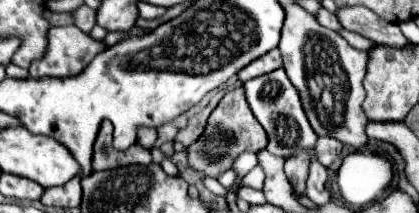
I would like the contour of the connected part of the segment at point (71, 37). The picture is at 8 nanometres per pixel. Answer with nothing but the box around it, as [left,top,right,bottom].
[29,26,105,78]

